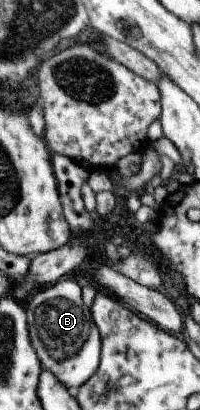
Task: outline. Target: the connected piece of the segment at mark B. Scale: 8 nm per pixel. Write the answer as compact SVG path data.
M68 276L53 286L41 289L27 305L30 337L41 366L52 370L52 374L71 390L79 390L97 374L103 350L101 332L94 321L91 306L86 306L82 300L80 284Z

